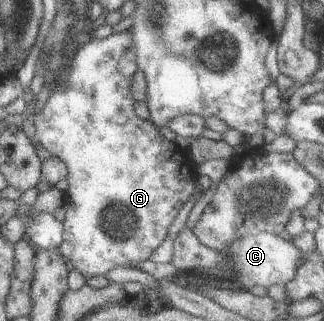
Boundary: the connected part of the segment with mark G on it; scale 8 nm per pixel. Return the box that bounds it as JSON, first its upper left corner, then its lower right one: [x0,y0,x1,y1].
[32,30,194,279]

